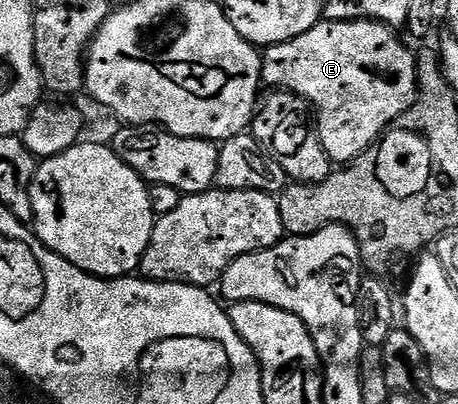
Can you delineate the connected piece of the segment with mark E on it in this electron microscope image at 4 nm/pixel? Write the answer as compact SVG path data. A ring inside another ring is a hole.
M320 20L315 27L311 27L311 31L307 31L303 35L299 35L290 41L284 41L278 45L270 45L264 50L261 59L261 79L266 86L272 87L277 91L294 93L305 98L306 102L311 106L312 116L315 118L315 128L317 138L323 147L323 151L327 151L329 160L334 163L348 163L361 154L364 149L368 149L386 129L390 128L410 107L419 96L419 86L417 83L417 58L414 50L409 50L403 42L397 38L398 30L392 25L384 25L382 21L327 21Z

